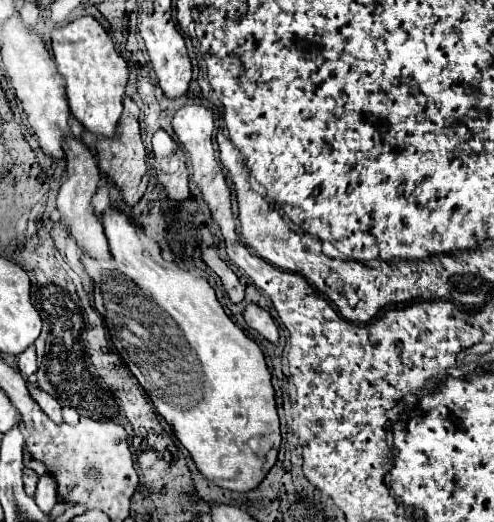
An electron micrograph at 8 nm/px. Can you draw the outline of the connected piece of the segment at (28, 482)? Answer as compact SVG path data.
M24 469L24 489L30 497L34 497L36 491L36 483L38 483L38 473L32 469Z

